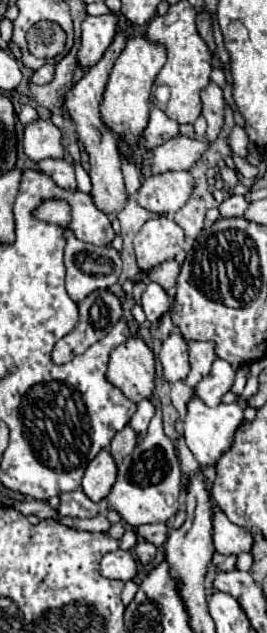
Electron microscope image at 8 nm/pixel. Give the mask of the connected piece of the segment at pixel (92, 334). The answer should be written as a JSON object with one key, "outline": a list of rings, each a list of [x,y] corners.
{"outline":[[[109,289],[93,291],[79,303],[79,321],[71,333],[61,337],[53,347],[55,363],[69,363],[75,355],[81,355],[95,341],[103,339],[111,327],[121,319],[121,303]]]}

